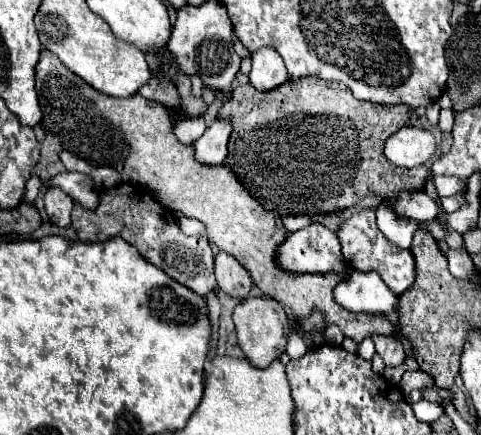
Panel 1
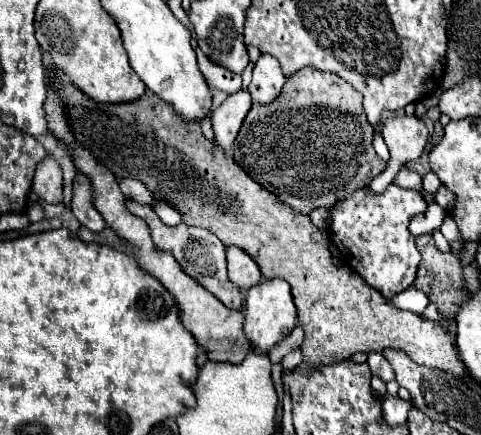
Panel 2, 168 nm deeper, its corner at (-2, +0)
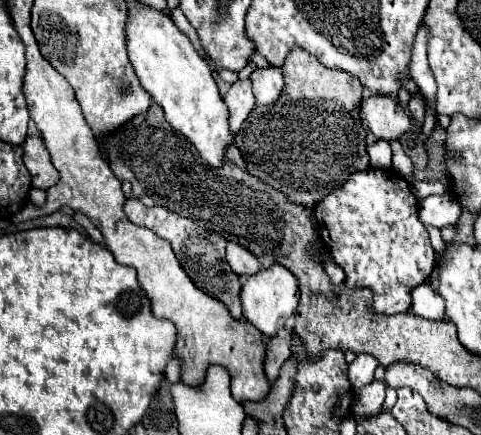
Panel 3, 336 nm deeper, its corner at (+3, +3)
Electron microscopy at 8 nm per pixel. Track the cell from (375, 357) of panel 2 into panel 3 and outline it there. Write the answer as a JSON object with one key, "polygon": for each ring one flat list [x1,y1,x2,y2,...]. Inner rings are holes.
{"polygon":[[357,355,355,361,349,365,349,383,353,389,361,389,373,381,373,371,377,369,375,359,367,355]]}

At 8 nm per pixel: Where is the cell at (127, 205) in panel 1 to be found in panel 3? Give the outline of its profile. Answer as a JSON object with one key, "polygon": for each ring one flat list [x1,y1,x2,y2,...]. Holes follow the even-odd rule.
{"polygon":[[127,199,125,201,125,215,129,217,131,223,135,225,143,225,149,227,151,231,155,231,159,237,167,239,183,267,183,271,189,275,189,279,207,295,219,299,231,313,233,319,241,319,241,301,239,301,239,293,241,293,241,283,239,283,239,275,235,275,231,271,231,267,227,265,225,259,225,237,221,237,219,233,211,233,205,229,199,229,191,219,179,217,173,211,167,211,165,207,145,207,139,199]]}

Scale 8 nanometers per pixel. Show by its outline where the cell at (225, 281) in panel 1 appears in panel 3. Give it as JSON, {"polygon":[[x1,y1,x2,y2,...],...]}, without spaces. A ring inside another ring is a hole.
{"polygon":[[233,241,227,243,227,261,231,269,243,277,251,277,261,269,261,263,255,259,255,255,251,255,249,249,243,249,239,243]]}

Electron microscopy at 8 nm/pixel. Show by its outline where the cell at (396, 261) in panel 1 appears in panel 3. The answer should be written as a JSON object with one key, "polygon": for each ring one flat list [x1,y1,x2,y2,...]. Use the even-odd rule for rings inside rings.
{"polygon":[[363,169,353,173,337,191,331,191,323,201,313,207,317,231,323,239,331,259,345,271,345,285,349,289,369,287,373,291,373,313,393,315,403,313,411,305,411,291,429,281,435,267,435,251,429,243,429,235,417,217,417,199,411,193,409,183,389,169]]}

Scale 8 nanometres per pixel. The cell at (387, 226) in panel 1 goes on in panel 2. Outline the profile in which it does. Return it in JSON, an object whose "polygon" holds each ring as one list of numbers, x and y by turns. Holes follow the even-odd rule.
{"polygon":[[430,204,426,214,420,214,420,216,414,216,408,224,408,230,412,236,420,236,420,234,426,234,426,232,432,232,436,228,440,228,442,220,444,220,444,208,440,208,438,204]]}

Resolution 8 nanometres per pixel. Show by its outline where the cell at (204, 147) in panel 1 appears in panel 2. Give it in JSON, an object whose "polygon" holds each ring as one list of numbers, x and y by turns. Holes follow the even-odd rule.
{"polygon":[[240,90,236,94,230,94,218,110,212,112,212,130,214,130,214,144,222,150,230,150,232,142,240,130,240,124,246,116,246,112,252,106,252,98,248,90]]}

